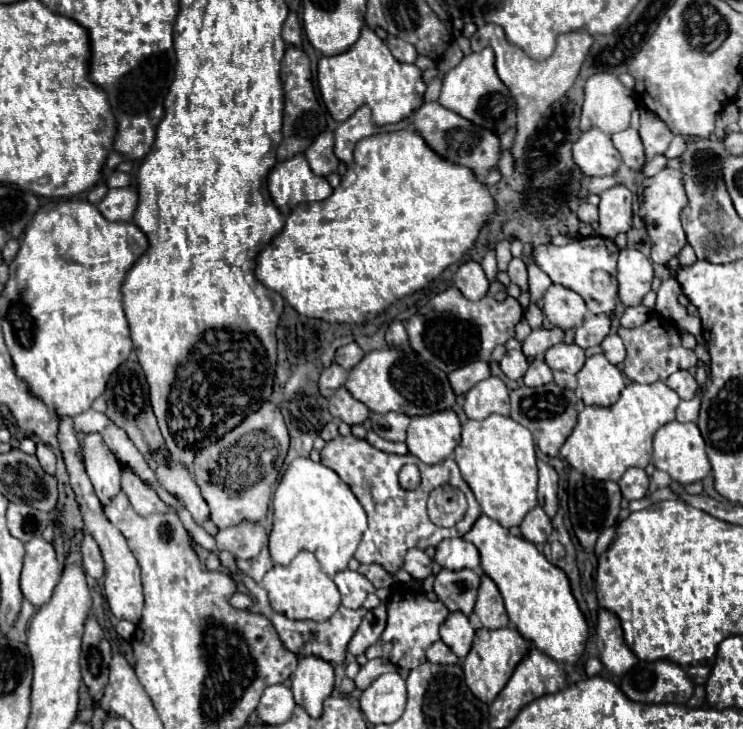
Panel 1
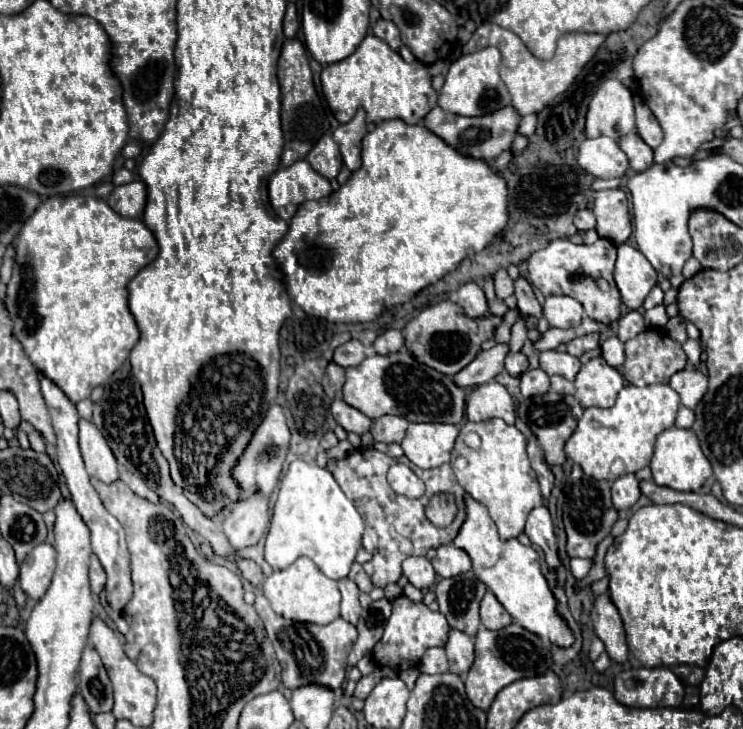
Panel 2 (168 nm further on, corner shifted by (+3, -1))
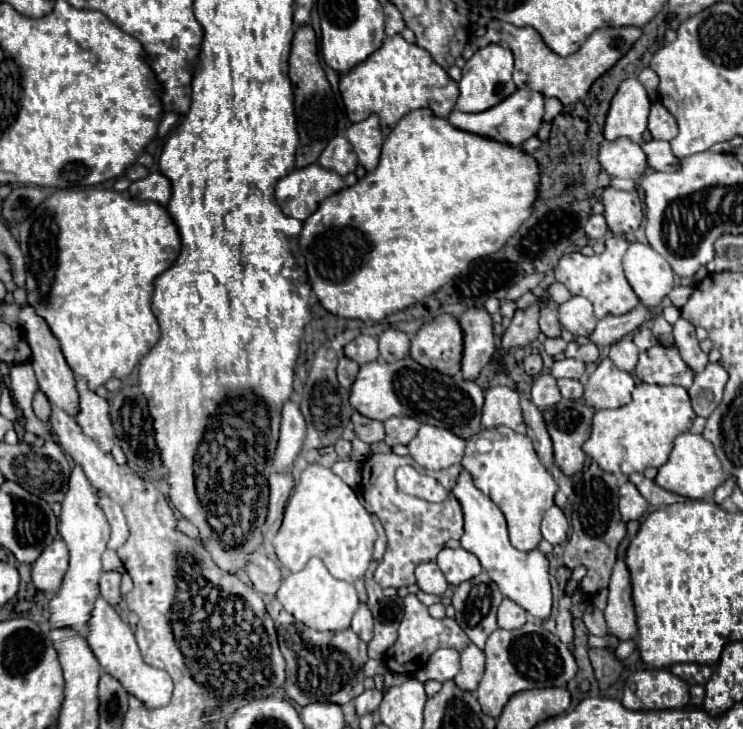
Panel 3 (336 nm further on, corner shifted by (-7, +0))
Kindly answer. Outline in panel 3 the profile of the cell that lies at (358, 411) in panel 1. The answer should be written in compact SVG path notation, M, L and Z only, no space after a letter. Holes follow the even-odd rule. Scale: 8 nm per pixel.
M353 413L351 415L351 421L355 425L355 433L361 441L365 441L367 445L371 443L377 443L377 441L383 441L385 437L385 431L383 431L383 423L381 421L375 421L375 419L369 419L361 413Z

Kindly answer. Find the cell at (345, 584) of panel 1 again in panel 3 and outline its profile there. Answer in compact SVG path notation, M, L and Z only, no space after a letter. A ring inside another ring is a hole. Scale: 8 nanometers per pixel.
M365 603L359 605L357 613L353 615L353 621L351 621L351 629L365 641L369 643L371 637L373 637L373 615L369 611L369 607Z

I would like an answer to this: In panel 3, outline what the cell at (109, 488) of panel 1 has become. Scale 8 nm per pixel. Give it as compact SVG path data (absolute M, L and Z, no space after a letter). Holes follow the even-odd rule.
M77 379L77 391L79 391L79 413L77 423L91 437L99 449L103 449L107 455L111 455L111 449L115 445L115 433L109 419L109 405L103 397L89 391L85 381Z

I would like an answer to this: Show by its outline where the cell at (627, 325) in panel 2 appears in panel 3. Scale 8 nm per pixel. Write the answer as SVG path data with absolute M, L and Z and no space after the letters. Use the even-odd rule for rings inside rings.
M643 325L643 327L639 327L639 329L635 331L635 335L633 335L633 343L635 343L641 351L645 351L645 349L649 349L651 345L655 345L657 341L655 341L655 337L653 337L649 325Z

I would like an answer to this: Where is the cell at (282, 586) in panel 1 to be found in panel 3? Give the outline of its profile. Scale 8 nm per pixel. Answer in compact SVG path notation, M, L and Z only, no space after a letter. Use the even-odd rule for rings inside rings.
M313 557L303 571L291 573L281 581L277 599L287 613L291 613L299 623L305 623L317 631L343 631L349 627L355 609L359 607L357 591L351 583L335 579L319 557Z

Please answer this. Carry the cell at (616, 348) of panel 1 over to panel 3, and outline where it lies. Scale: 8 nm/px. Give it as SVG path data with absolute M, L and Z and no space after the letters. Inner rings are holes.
M625 337L617 343L611 345L611 353L609 353L609 359L623 371L631 373L635 369L635 363L637 363L637 357L639 357L639 349L637 345L631 341L631 337Z

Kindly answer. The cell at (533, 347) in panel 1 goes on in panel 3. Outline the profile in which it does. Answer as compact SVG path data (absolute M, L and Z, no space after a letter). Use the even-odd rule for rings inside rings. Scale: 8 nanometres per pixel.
M639 305L639 307L635 307L633 311L629 311L629 313L625 313L625 315L619 315L619 317L607 315L607 317L603 317L603 319L597 321L597 327L595 327L595 331L589 335L589 339L591 339L595 345L599 345L599 347L601 347L601 345L611 345L611 343L615 343L615 341L627 337L629 333L637 331L649 317L651 317L651 313L649 313L649 309L643 307L643 305Z

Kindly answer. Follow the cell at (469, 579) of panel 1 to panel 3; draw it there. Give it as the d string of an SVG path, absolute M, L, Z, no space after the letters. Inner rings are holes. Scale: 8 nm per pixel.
M485 571L455 587L451 599L455 621L479 649L483 649L487 637L497 629L495 613L501 599L501 591Z

